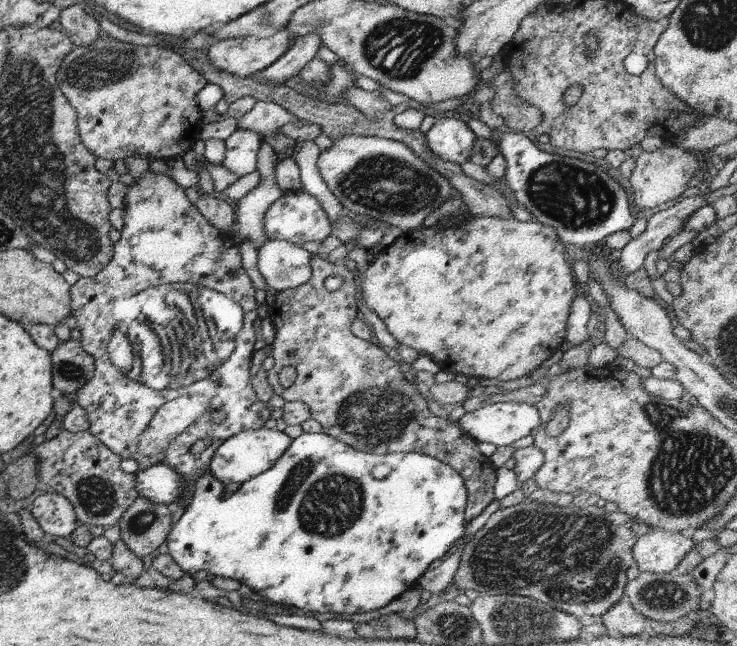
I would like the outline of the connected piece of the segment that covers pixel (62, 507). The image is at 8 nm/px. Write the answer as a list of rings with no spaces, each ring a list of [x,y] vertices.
[[[42,490],[37,497],[28,506],[41,530],[54,538],[71,537],[77,528],[77,517],[72,504],[54,491]]]

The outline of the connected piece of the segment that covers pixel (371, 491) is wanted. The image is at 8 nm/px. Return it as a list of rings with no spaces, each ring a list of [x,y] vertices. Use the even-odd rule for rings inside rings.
[[[304,433],[292,440],[292,445],[269,470],[246,480],[228,498],[216,498],[214,480],[216,478],[208,472],[200,476],[191,505],[182,511],[180,520],[172,524],[170,534],[166,538],[168,555],[178,564],[178,568],[182,572],[192,574],[192,571],[196,573],[206,570],[215,577],[222,576],[238,580],[244,586],[250,586],[252,590],[262,594],[264,598],[268,598],[268,590],[270,590],[272,600],[280,600],[288,606],[296,606],[298,610],[352,615],[378,610],[389,605],[404,592],[411,589],[414,582],[420,579],[430,564],[445,556],[446,552],[451,550],[466,532],[467,524],[464,522],[464,516],[468,503],[468,490],[465,481],[448,464],[418,452],[383,453],[382,455],[366,453],[365,451],[355,450],[344,442],[324,433]],[[382,465],[390,468],[390,474],[386,476],[386,479],[378,479],[373,475],[374,468]]]

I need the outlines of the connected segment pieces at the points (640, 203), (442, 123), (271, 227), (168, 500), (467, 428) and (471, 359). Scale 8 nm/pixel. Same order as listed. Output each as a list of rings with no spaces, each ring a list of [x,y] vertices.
[[[668,142],[653,152],[636,150],[634,170],[628,180],[637,209],[656,208],[660,204],[679,198],[681,194],[684,194],[694,172],[698,170],[698,162],[699,155],[697,153],[683,150]]]
[[[436,118],[426,132],[428,148],[440,159],[459,164],[470,162],[476,134],[457,118]]]
[[[306,190],[283,193],[282,198],[276,200],[266,212],[264,230],[269,241],[282,240],[301,247],[307,242],[325,240],[332,233],[330,218],[324,212],[322,204]]]
[[[152,464],[146,470],[139,470],[135,473],[136,490],[142,498],[152,500],[152,504],[164,504],[175,508],[177,505],[173,503],[178,500],[180,490],[186,488],[186,480],[182,480],[182,476],[178,472],[174,472],[168,464]]]
[[[498,402],[498,404],[484,406],[480,410],[464,414],[459,422],[462,430],[472,439],[478,443],[492,443],[498,448],[511,445],[516,440],[530,435],[539,425],[542,425],[535,404],[524,402]]]
[[[474,217],[473,221],[463,222],[454,228],[420,228],[402,234],[390,246],[383,249],[374,261],[368,264],[364,278],[358,283],[358,298],[384,322],[388,332],[400,343],[417,351],[424,351],[436,361],[443,371],[462,374],[478,379],[490,379],[502,382],[516,380],[536,370],[544,360],[555,354],[566,339],[566,324],[572,308],[572,300],[584,295],[585,288],[577,285],[573,270],[568,265],[567,251],[556,232],[540,223],[520,222],[514,217]]]

